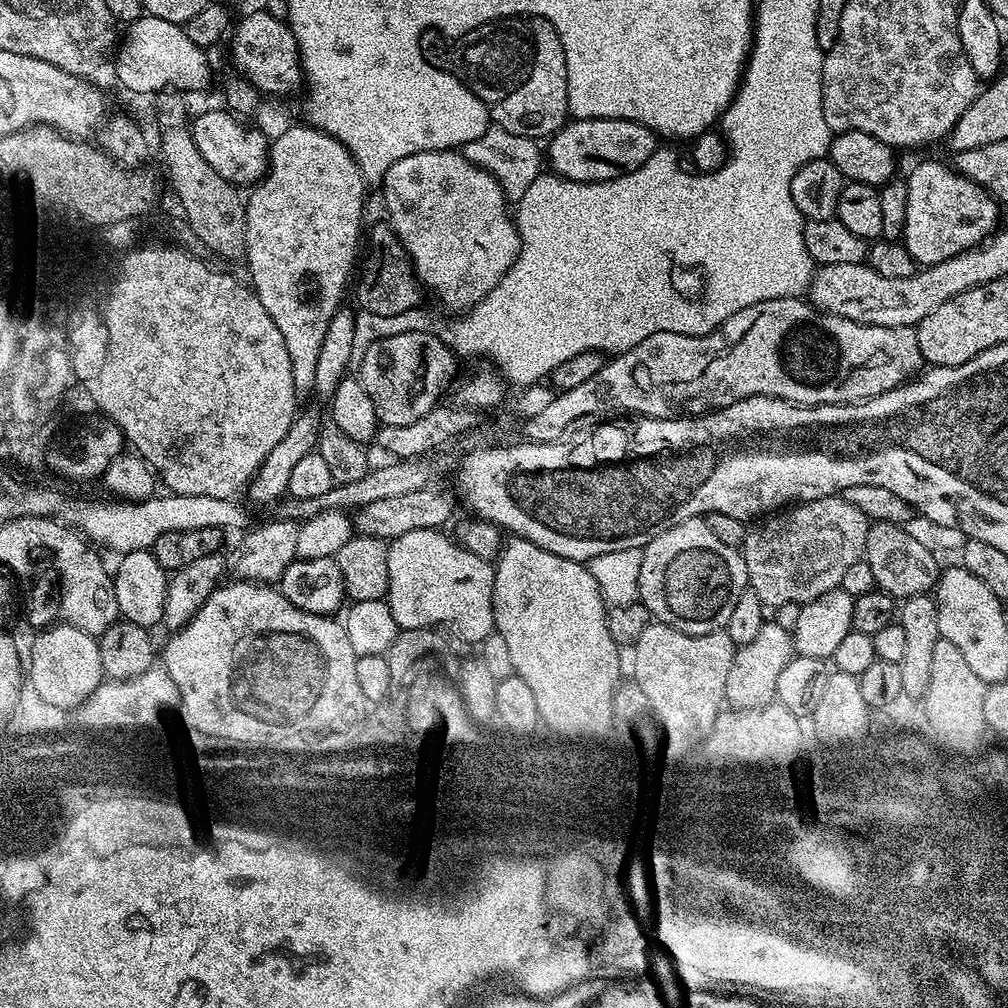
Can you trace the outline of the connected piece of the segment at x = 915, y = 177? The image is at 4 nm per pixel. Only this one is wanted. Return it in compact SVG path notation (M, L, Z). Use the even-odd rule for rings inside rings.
M924 160L913 166L906 181L908 197L902 243L917 265L946 262L983 244L996 231L1001 205L985 188L961 176L955 167L947 168L940 160Z

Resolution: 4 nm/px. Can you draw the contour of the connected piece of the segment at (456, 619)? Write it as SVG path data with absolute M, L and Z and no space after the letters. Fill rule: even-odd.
M410 530L410 534L402 534L388 545L386 566L390 569L390 586L387 602L390 614L394 614L397 629L418 630L432 628L438 624L452 624L452 628L472 646L478 646L495 629L494 622L494 580L495 567L489 561L478 558L478 554L470 554L461 544L456 543L451 535L443 536L443 531Z

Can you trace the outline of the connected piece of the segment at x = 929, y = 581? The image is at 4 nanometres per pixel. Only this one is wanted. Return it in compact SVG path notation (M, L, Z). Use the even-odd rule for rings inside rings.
M888 520L869 523L866 534L863 560L874 573L874 582L879 591L890 594L903 602L912 596L931 593L938 579L937 557L921 543L916 542L900 524L891 524Z

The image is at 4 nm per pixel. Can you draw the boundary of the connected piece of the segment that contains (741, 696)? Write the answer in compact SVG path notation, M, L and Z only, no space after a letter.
M766 622L751 642L739 645L733 651L730 674L726 674L725 701L735 708L762 708L776 700L778 678L794 655L793 633L780 624Z

